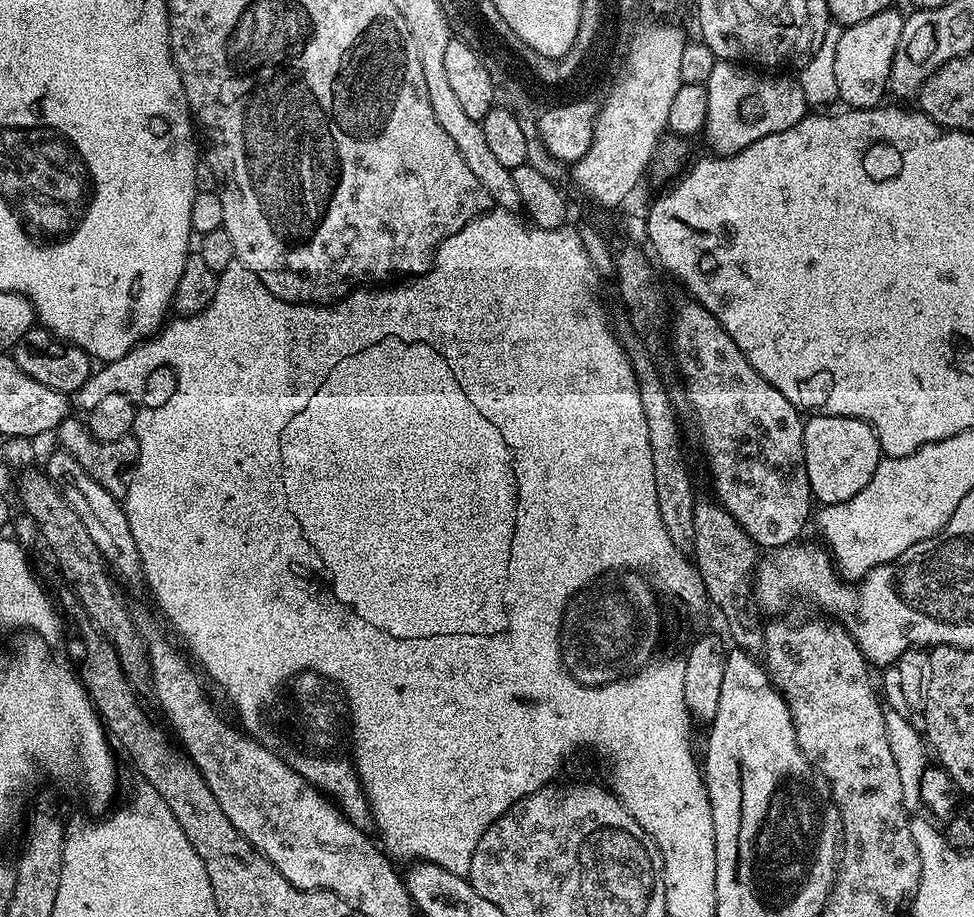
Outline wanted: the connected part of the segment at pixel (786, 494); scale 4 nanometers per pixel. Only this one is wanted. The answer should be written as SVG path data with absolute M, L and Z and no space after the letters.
M688 302L674 316L671 330L672 352L676 355L674 364L687 388L691 411L696 411L700 436L704 439L704 448L708 451L709 458L712 459L712 480L716 483L716 492L720 495L721 502L724 503L721 504L723 511L732 515L757 545L765 544L768 548L781 547L780 549L791 545L808 520L808 500L810 501L808 473L802 463L805 421L800 420L801 413L797 405L791 404L774 385L766 382L764 376L757 374L734 338L718 322L718 318L714 318L714 314L706 311L700 303Z

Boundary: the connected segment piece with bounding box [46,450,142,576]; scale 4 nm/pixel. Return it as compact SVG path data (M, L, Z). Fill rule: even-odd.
M62 450L54 451L46 461L47 479L55 482L57 488L64 493L70 506L82 518L82 524L86 526L86 530L90 530L90 538L94 538L94 546L98 546L98 550L109 565L119 575L120 572L124 576L141 575L142 565L138 546L134 542L134 534L130 534L130 522L123 503L117 497L111 496L73 453L72 456Z

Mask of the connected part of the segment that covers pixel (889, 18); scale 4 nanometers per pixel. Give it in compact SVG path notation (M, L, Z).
M890 7L884 12L874 14L874 18L866 18L866 22L847 25L838 38L838 46L834 50L834 79L838 82L838 97L845 100L849 109L875 108L888 92L888 75L894 62L894 50L898 46L898 38L902 34L902 26L906 19L905 13L896 12Z

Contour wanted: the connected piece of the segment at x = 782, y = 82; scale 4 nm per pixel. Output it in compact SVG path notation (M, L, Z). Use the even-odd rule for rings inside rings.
M717 61L707 88L707 122L704 138L719 157L736 155L766 134L780 133L804 119L808 112L805 95L795 79L772 78L731 61Z

